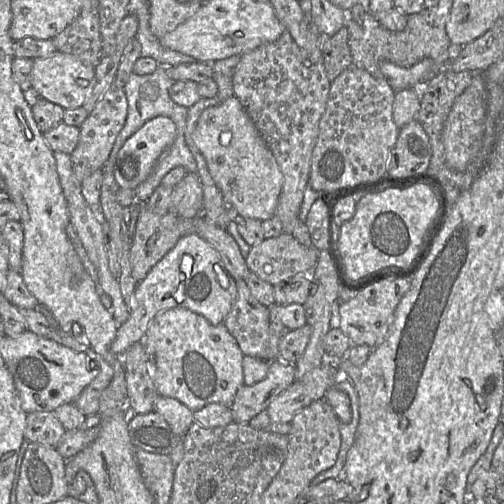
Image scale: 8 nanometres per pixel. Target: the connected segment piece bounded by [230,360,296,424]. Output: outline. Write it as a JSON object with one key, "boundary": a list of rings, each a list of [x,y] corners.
{"boundary":[[[274,360],[263,380],[251,386],[242,385],[230,407],[233,421],[248,424],[261,411],[267,410],[272,400],[295,382],[295,366]]]}

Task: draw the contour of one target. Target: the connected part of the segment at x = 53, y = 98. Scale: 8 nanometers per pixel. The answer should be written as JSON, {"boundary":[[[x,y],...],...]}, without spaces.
{"boundary":[[[57,51],[46,58],[33,60],[31,85],[40,96],[64,110],[83,107],[89,98],[95,80],[95,67],[86,65],[73,55]]]}

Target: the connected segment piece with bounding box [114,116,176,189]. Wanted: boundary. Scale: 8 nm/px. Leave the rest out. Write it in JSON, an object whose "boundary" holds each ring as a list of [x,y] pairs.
{"boundary":[[[157,116],[147,121],[139,130],[130,136],[117,154],[114,165],[115,180],[121,188],[135,189],[143,182],[161,154],[174,142],[176,126],[166,116]]]}

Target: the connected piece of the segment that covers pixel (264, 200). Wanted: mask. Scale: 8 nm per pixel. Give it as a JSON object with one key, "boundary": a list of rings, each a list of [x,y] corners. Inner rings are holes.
{"boundary":[[[232,96],[219,105],[205,109],[196,123],[192,140],[203,155],[208,171],[228,206],[244,218],[264,221],[275,216],[283,175],[275,157],[237,97]]]}

